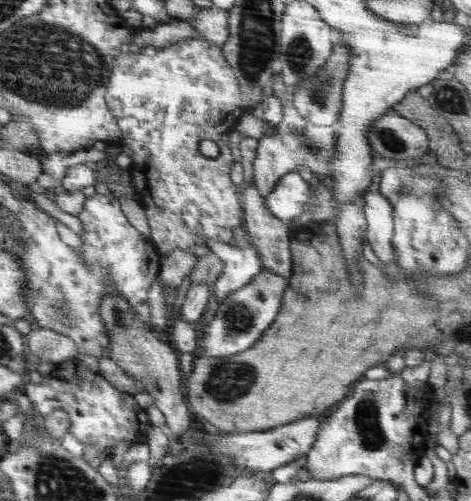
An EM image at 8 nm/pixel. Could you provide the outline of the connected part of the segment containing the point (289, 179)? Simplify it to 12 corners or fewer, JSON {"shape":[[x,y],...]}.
{"shape":[[287,173],[264,200],[282,222],[306,219],[313,192]]}

